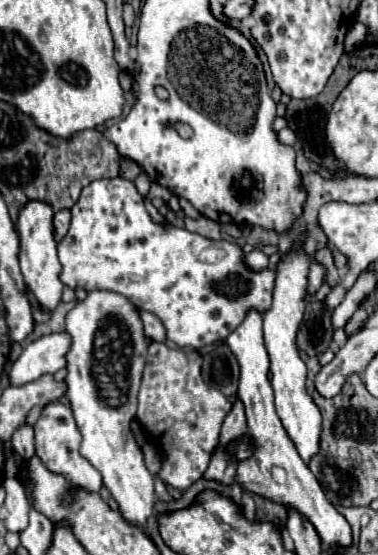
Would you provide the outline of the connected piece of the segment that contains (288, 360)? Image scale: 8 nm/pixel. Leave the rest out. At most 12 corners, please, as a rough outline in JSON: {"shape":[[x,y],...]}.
{"shape":[[294,241],[276,267],[264,341],[278,413],[306,465],[322,413],[306,389],[300,329],[310,257]]}

